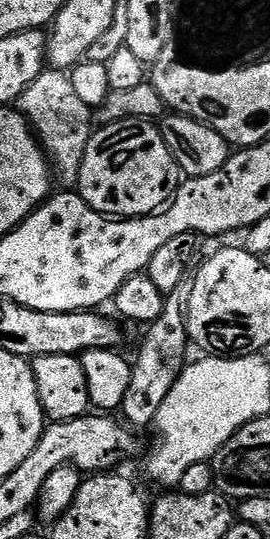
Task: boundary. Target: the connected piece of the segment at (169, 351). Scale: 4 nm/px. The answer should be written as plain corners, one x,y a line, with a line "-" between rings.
182,290
167,295
166,305
160,314
160,318
156,318
156,322
145,329
146,341
143,342
138,357
133,357
132,382
128,382
128,394
124,394
124,402
120,409
121,419
131,429
139,430
138,428
146,427
149,429
153,425
156,414
160,414
160,405
163,404
164,398
168,398
168,390
172,390
172,386
176,386
183,368
188,363
186,348
191,347
191,342
186,329
186,297
187,293

